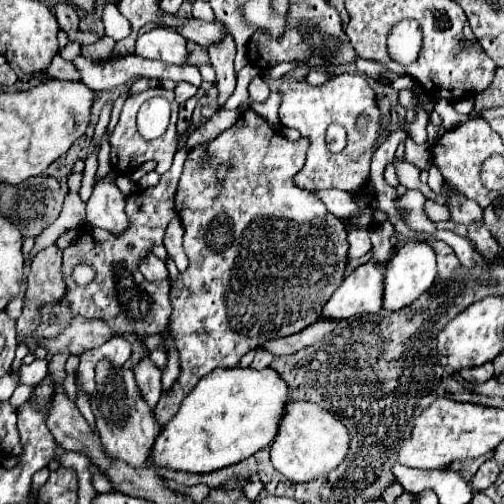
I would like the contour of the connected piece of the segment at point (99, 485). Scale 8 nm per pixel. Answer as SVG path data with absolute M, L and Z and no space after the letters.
M91 468L91 474L93 474L93 488L97 492L109 492L109 490L113 490L111 482L105 478L105 474L99 468Z

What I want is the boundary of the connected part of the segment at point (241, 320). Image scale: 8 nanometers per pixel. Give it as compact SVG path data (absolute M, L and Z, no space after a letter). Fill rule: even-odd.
M247 110L237 124L221 132L207 148L197 146L187 156L175 196L175 210L185 226L183 248L189 256L189 266L171 282L173 314L169 322L181 356L181 378L177 378L177 386L173 386L169 394L161 394L153 408L161 426L173 418L179 402L205 374L215 368L235 368L243 354L255 350L263 342L305 330L319 318L325 302L341 286L349 250L343 222L335 218L313 192L291 188L291 178L305 164L307 148L309 142L305 138L289 142L259 114ZM205 152L211 160L199 166ZM223 162L229 162L233 168L227 178L219 182L215 170Z

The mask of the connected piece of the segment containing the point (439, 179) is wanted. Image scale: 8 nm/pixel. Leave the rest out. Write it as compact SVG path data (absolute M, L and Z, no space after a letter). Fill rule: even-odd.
M435 166L429 168L429 182L427 184L435 194L443 194L443 176L441 176L439 168L435 168Z

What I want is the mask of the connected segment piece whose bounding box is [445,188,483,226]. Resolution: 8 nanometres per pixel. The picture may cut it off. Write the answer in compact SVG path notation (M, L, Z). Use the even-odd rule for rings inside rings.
M449 188L445 190L445 194L451 198L451 204L449 204L451 222L463 224L463 226L469 226L471 222L483 222L483 208L477 206L477 202L467 200L461 194L451 194Z

